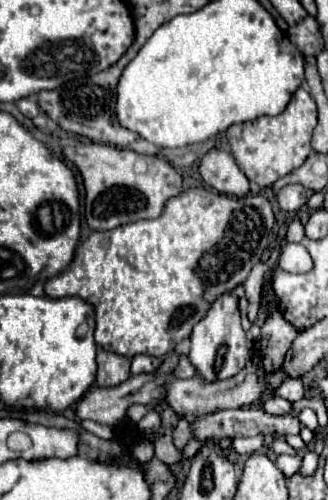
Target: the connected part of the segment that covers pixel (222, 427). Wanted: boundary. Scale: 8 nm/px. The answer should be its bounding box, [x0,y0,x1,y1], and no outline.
[193,407,303,439]

